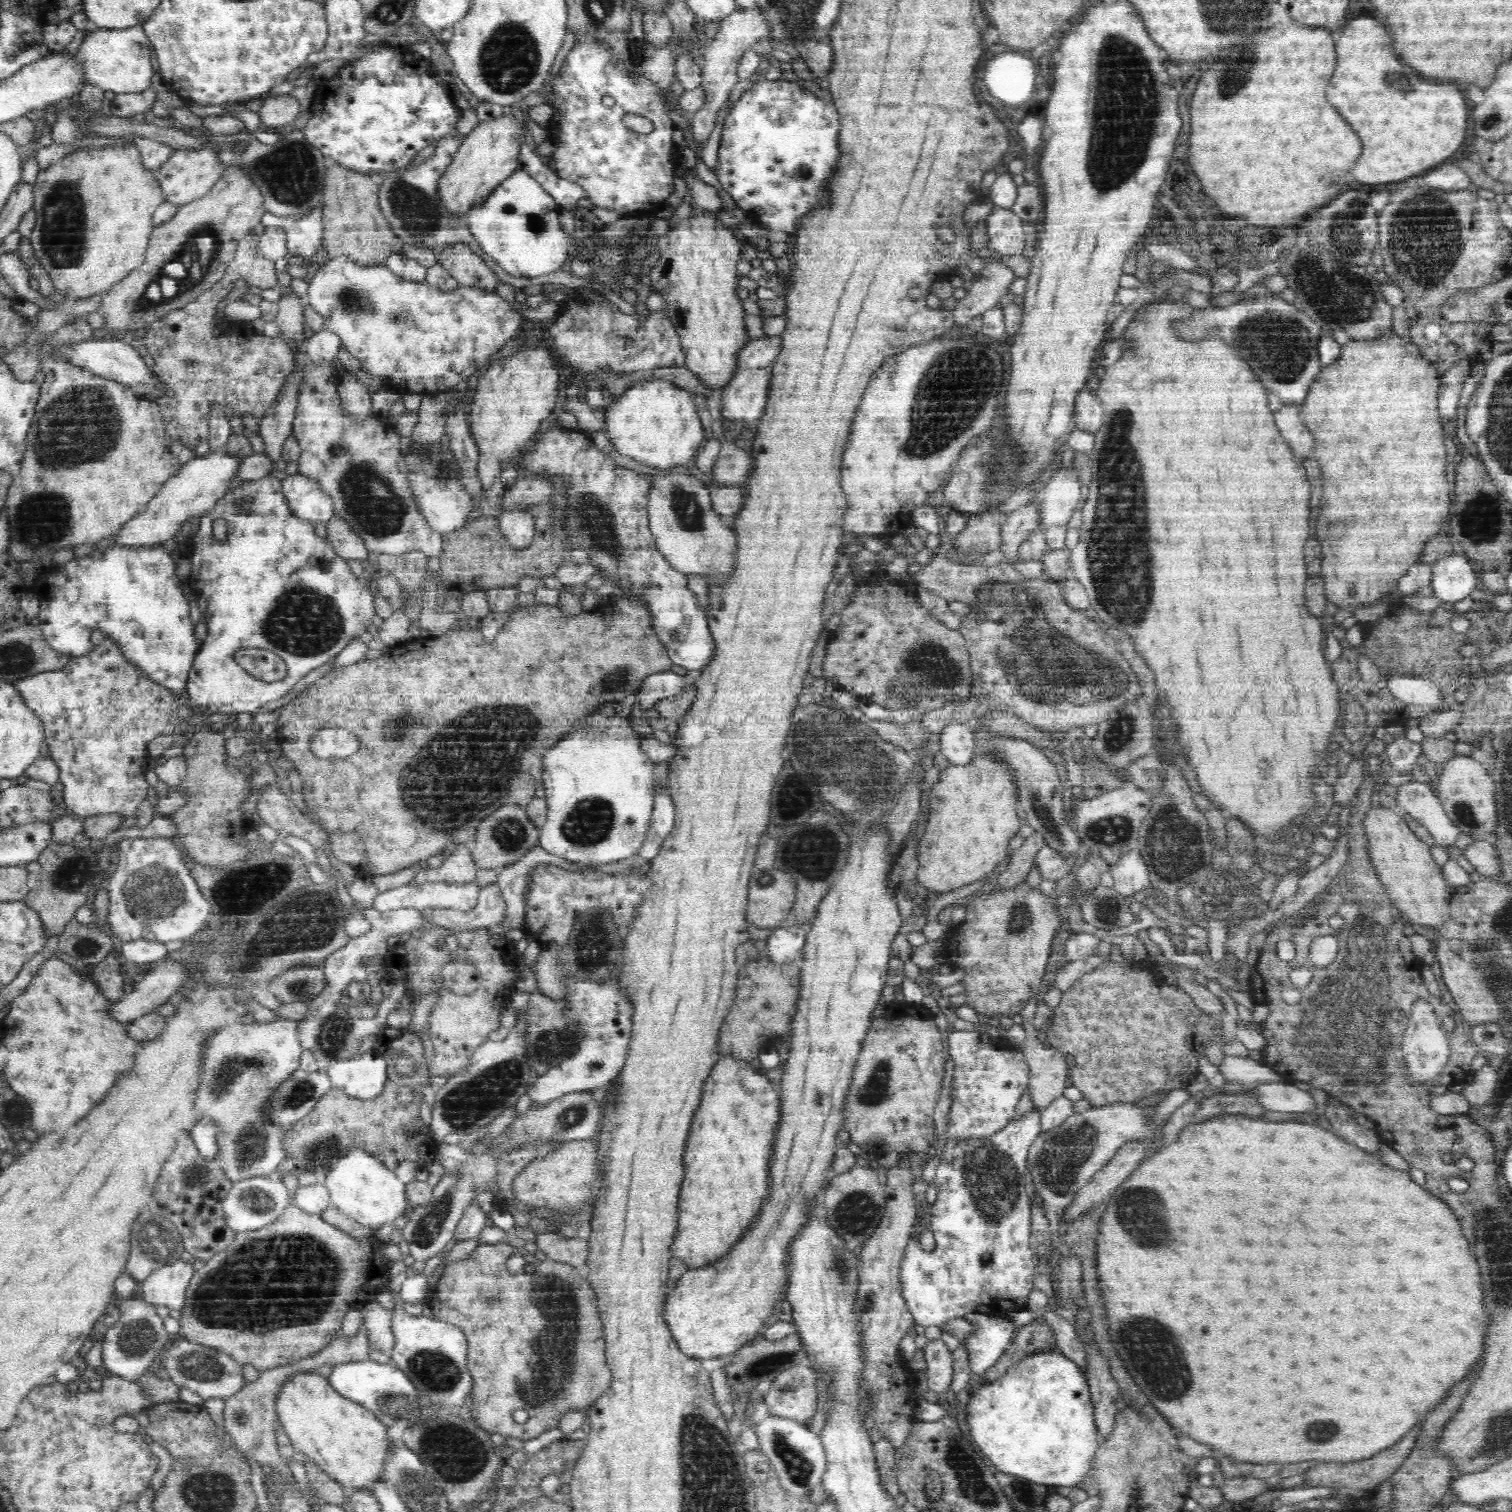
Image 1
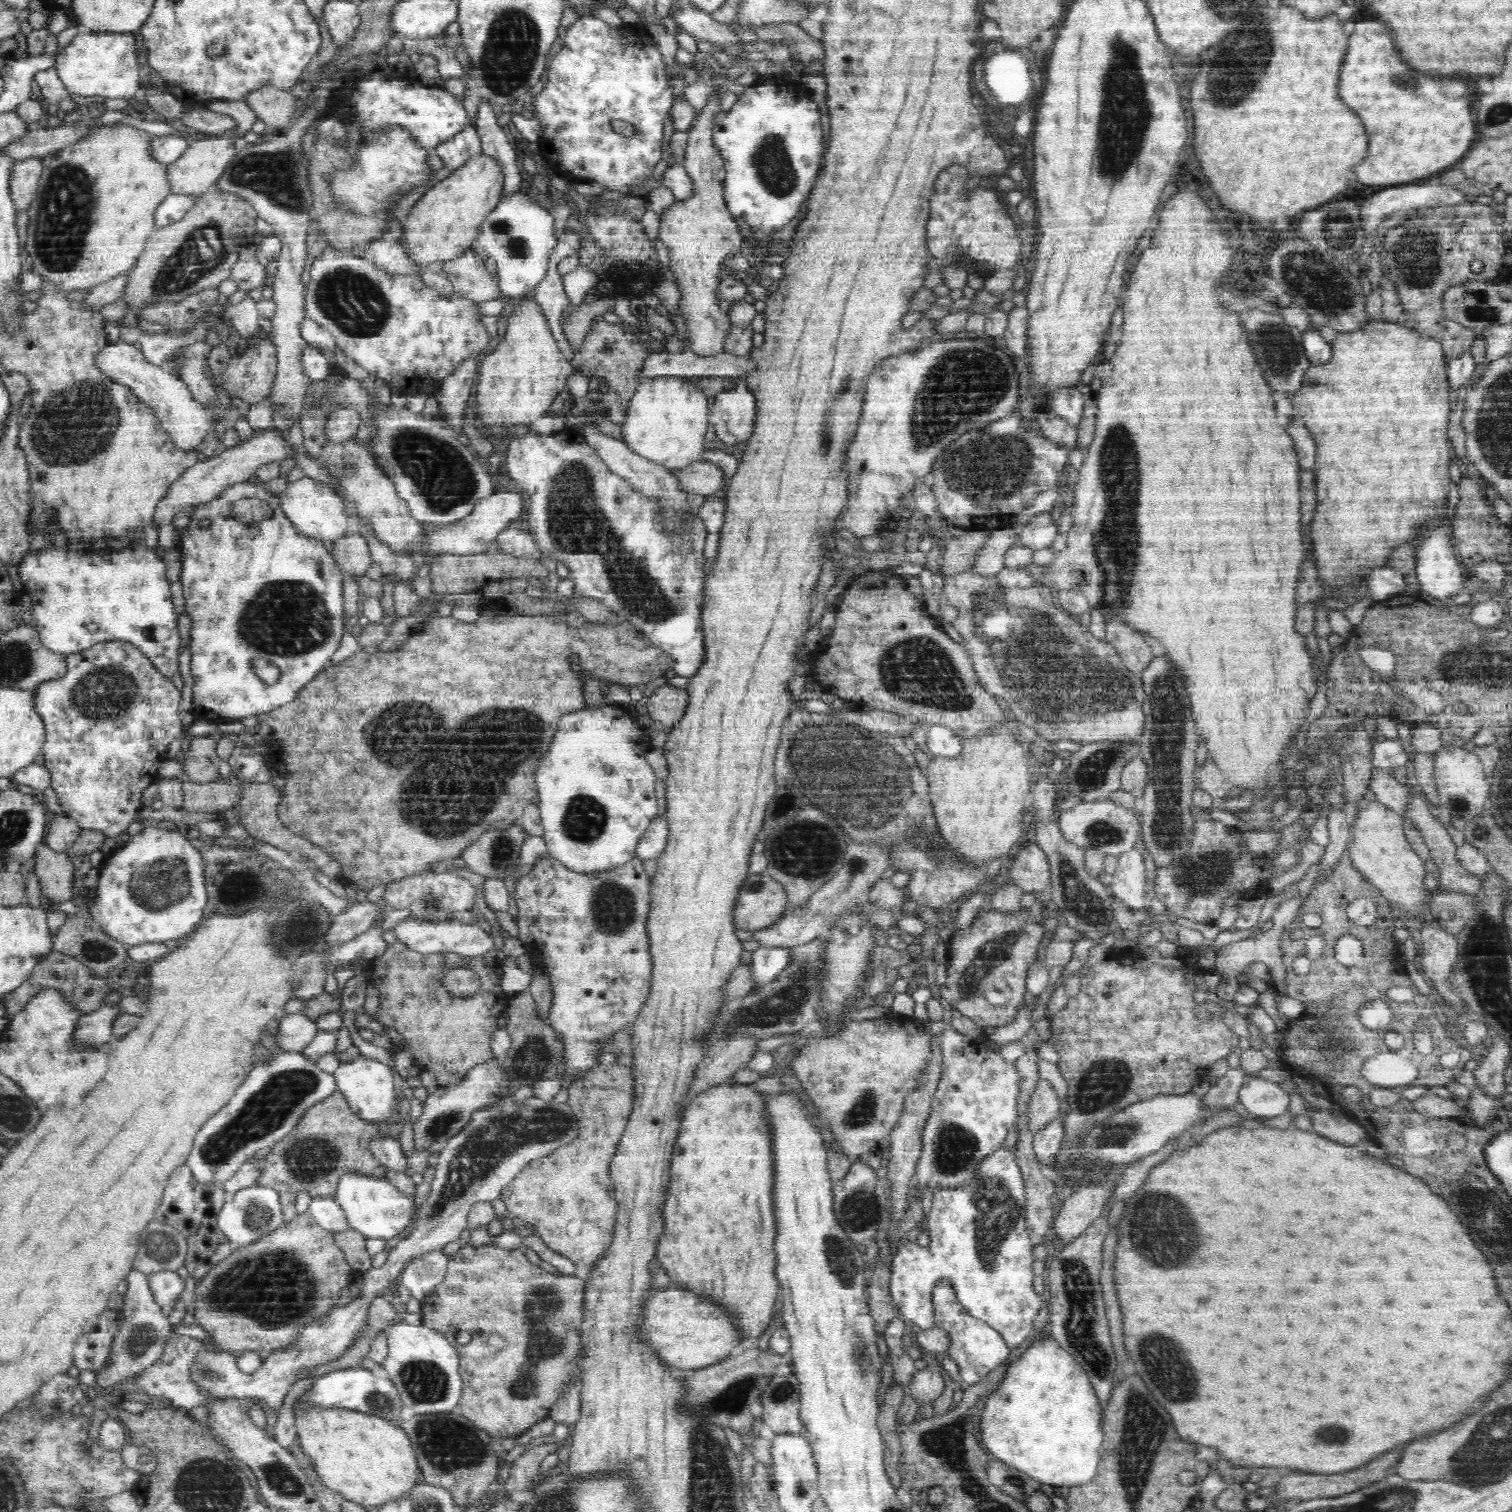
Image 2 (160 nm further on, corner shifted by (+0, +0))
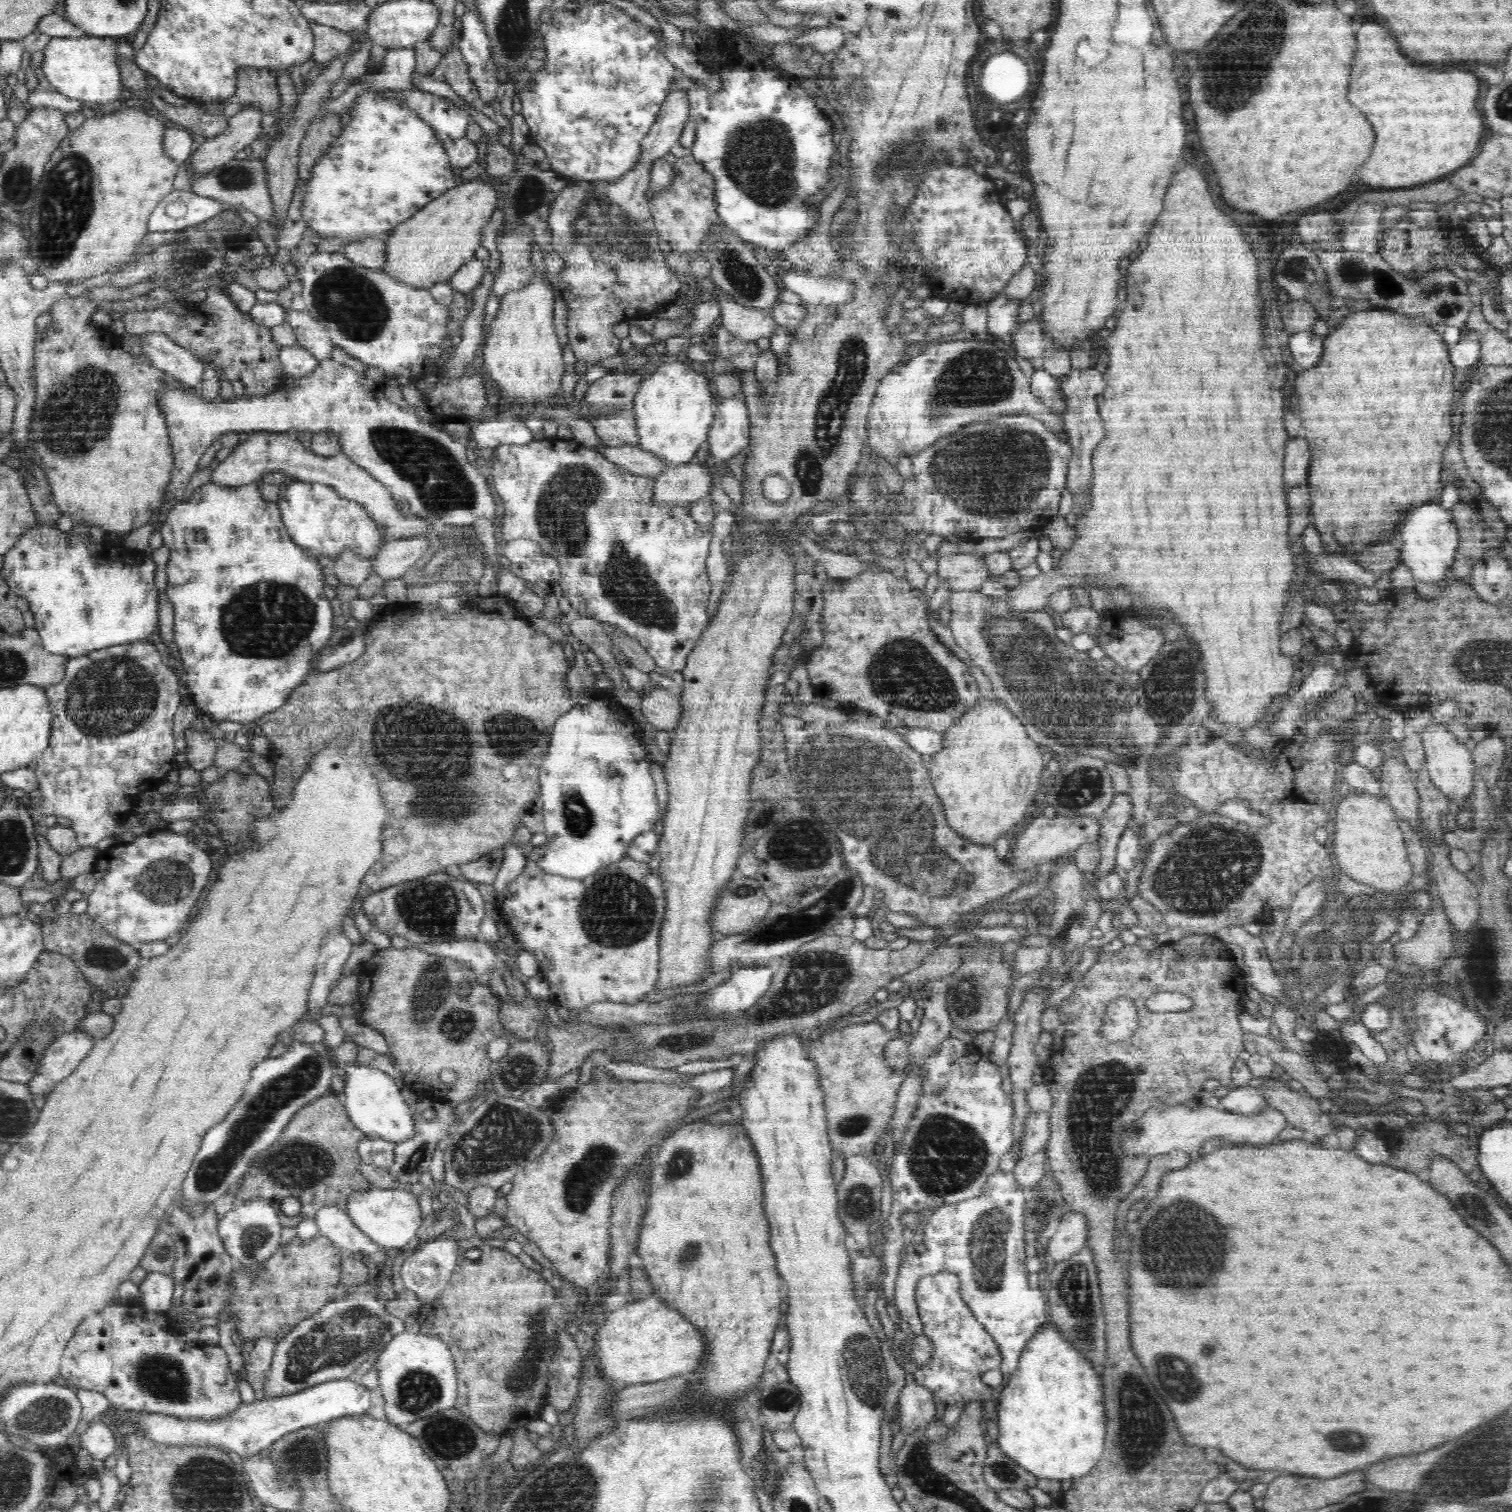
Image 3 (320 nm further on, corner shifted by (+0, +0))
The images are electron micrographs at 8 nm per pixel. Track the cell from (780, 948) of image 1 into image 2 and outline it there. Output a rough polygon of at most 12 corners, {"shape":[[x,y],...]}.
{"shape":[[758,947],[752,980],[772,982],[791,962],[791,947]]}

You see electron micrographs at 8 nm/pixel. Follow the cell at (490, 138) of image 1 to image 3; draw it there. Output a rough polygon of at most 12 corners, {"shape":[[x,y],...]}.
{"shape":[[446,189],[394,228],[382,270],[448,283],[475,256],[498,194]]}

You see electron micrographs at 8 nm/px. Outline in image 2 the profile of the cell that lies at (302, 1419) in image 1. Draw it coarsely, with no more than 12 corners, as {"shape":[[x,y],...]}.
{"shape":[[300,1410],[323,1484],[368,1511],[423,1480],[408,1435],[379,1416]]}

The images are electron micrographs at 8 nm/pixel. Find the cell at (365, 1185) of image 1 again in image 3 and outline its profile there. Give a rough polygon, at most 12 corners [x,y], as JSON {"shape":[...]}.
{"shape":[[409,1188],[356,1189],[345,1210],[393,1253],[423,1221]]}

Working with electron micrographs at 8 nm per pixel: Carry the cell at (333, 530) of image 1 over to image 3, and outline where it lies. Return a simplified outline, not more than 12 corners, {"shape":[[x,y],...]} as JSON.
{"shape":[[348,550],[334,560],[341,585],[368,580],[372,560]]}

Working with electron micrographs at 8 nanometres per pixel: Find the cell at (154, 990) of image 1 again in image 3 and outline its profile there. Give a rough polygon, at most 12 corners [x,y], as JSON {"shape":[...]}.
{"shape":[[78,1030],[58,1036],[41,1070],[27,1083],[31,1098],[68,1078],[96,1037]]}

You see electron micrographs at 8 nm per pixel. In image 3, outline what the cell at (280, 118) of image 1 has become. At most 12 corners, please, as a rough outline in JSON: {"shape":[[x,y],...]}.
{"shape":[[240,71],[228,102],[278,112],[283,104],[276,76]]}

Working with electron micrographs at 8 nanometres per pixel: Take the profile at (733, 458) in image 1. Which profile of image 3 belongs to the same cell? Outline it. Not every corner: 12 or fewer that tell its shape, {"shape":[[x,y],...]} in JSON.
{"shape":[[695,459],[656,477],[654,499],[669,507],[705,499],[712,477]]}

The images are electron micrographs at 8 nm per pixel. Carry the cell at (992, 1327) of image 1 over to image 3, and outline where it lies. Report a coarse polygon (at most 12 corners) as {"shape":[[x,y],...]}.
{"shape":[[950,1272],[915,1292],[931,1357],[915,1382],[945,1406],[996,1389],[994,1337],[976,1320]]}

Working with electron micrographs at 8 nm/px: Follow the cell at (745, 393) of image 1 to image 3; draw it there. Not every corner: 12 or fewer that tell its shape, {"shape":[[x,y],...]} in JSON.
{"shape":[[741,395],[719,398],[707,436],[709,461],[747,448],[750,417]]}

